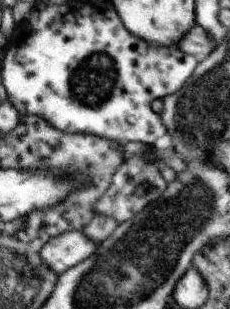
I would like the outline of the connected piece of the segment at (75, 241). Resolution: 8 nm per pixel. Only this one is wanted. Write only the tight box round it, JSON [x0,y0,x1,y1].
[39,230,98,274]

